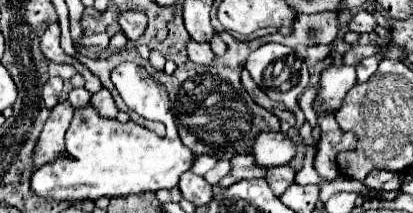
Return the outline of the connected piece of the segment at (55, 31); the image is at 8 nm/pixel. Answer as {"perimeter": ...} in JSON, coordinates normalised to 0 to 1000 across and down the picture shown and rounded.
{"perimeter":[[[140,113],[116,122],[116,141],[111,141],[107,169],[102,169],[97,225],[102,225],[102,254],[107,254],[121,291],[165,291],[165,300],[174,300],[174,272],[160,263],[155,235],[145,225],[145,122],[140,122]]]}

